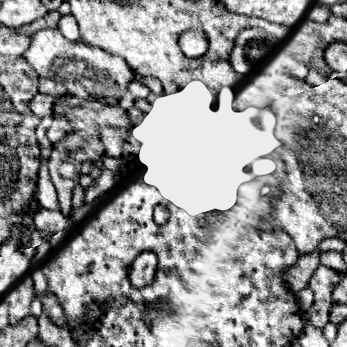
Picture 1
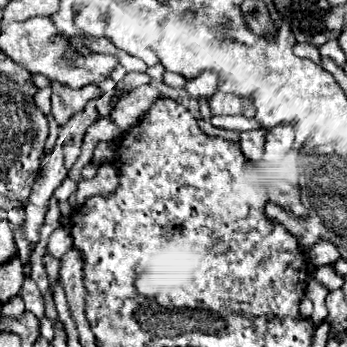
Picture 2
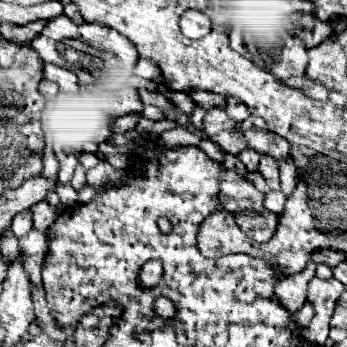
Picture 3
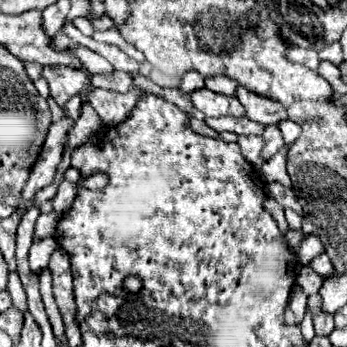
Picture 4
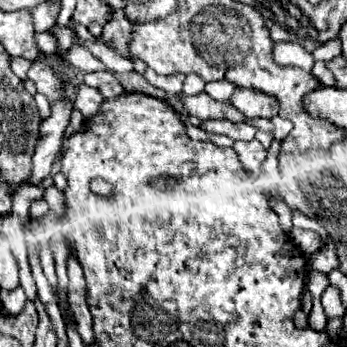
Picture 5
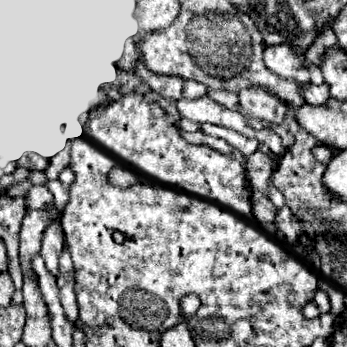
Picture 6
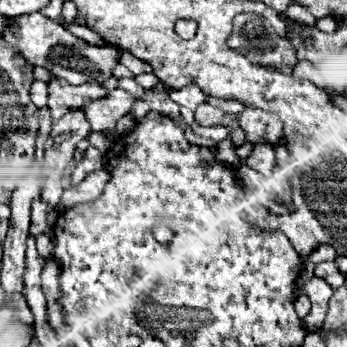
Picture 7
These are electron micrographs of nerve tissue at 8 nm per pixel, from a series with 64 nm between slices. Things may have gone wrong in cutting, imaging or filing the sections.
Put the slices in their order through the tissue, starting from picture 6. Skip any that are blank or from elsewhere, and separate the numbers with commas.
6, 5, 4, 2, 7, 1, 3

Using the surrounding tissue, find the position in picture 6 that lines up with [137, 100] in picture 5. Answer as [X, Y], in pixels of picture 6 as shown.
[127, 112]

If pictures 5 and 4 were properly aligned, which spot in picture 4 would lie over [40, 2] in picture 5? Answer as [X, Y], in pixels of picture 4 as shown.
[46, 5]

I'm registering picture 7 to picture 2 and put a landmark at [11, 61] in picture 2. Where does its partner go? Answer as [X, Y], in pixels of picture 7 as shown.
[4, 55]

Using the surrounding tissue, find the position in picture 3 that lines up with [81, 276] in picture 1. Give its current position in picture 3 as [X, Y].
[83, 286]

